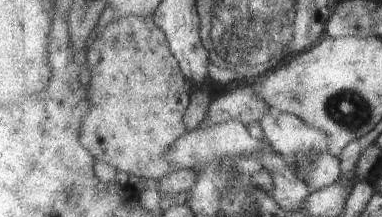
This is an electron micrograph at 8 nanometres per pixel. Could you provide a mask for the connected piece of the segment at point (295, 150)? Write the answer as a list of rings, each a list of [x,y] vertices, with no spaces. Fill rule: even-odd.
[[[274,107],[260,122],[270,145],[287,159],[302,155],[304,151],[327,151],[330,137],[326,131],[314,129],[299,115],[284,113]]]

